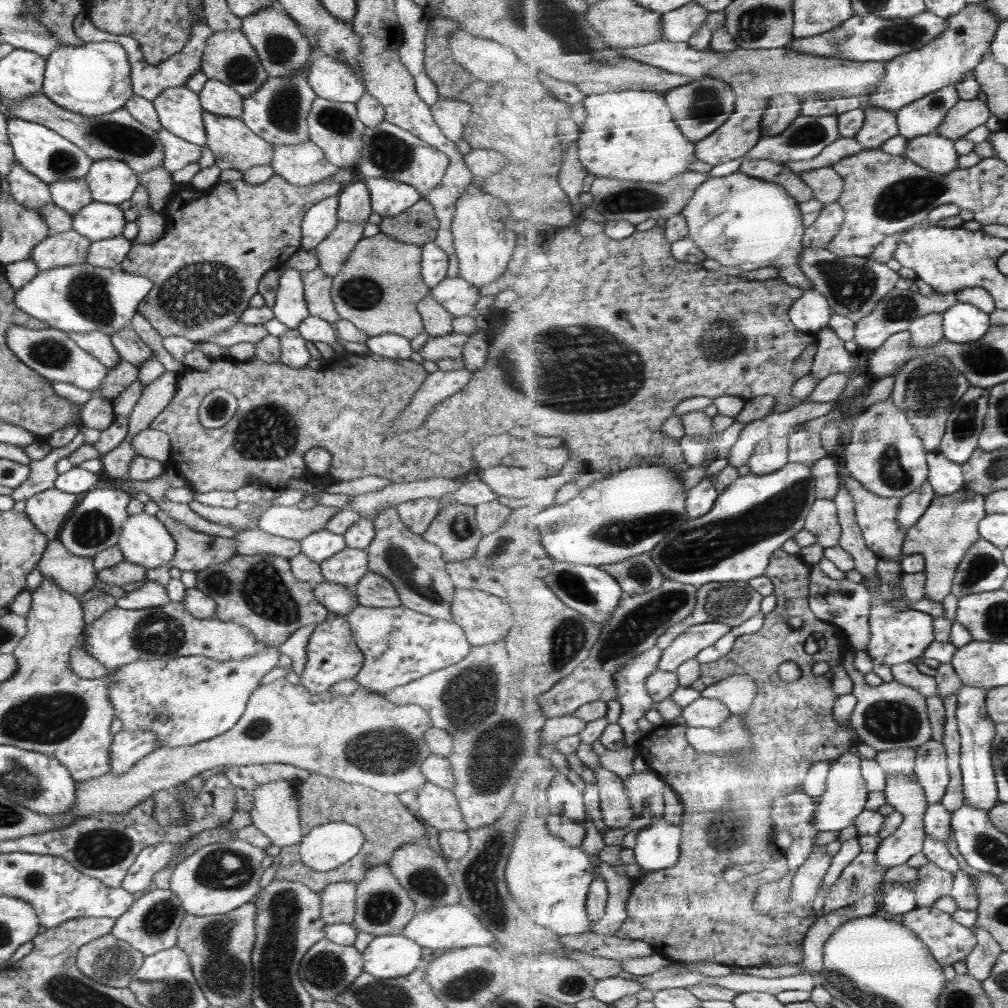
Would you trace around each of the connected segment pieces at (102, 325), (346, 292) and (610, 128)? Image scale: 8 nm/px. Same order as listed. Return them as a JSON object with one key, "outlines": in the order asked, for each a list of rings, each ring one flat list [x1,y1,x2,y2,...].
{"outlines":[[[90,263,78,265,60,266,50,268,50,270,38,271,38,274,32,280,26,282,24,286,14,293,14,304,22,312,40,320,66,334,78,332,100,332,112,337,122,328,130,326,130,320,137,313,140,301,150,292,153,284,150,279,135,275,126,271,114,271,110,268,96,267]],[[382,231,375,236,360,240,356,244,354,252,350,252,350,256,346,258,342,272,332,278,330,295,332,295,334,307,340,315,340,319,352,322,368,337,394,333,410,341,423,334,425,329,420,313,417,311,417,302,428,295,431,289,424,284,421,275,421,260,422,245,402,243,390,235,384,235]],[[636,89,612,91,588,95,583,103,588,115,578,143,580,159,588,167,588,174,667,183,691,171,690,164,700,160,696,156,697,143,688,139,680,129,665,92]]]}

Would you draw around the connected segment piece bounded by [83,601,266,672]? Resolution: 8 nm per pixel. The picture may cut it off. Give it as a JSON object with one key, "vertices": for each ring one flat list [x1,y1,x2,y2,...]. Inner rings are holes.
{"vertices":[[170,601,160,607,142,610,125,610,119,607,108,610,83,630,86,649,96,662,109,672,138,659,152,660,157,656,205,656,217,661,242,660,262,651,266,644,256,640,252,632,234,622,196,618,180,602]]}

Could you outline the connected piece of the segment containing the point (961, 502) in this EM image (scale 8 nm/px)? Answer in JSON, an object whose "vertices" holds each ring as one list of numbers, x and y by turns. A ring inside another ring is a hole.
{"vertices":[[967,486,946,497,938,496,920,522,908,531,904,556,923,554,927,558,925,572,928,577,928,594,926,597,930,597,934,601,944,601,944,598,953,592,958,568,966,558,971,546,983,538,980,523,989,515,986,500,985,495]]}

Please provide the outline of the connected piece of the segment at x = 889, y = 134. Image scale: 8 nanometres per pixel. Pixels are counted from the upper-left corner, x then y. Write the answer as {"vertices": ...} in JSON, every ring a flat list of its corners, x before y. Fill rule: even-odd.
{"vertices":[[865,104,867,120,855,137,865,149,882,149,890,139,900,135,899,114,888,108,874,108]]}

